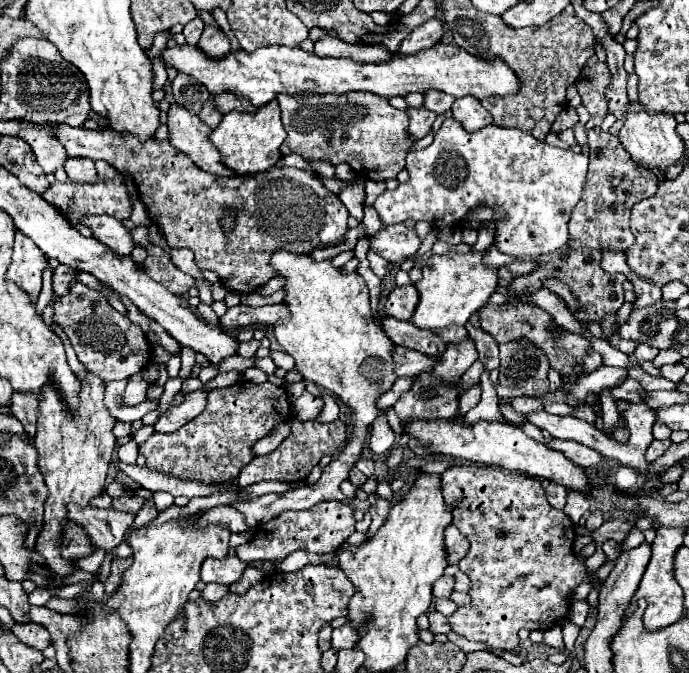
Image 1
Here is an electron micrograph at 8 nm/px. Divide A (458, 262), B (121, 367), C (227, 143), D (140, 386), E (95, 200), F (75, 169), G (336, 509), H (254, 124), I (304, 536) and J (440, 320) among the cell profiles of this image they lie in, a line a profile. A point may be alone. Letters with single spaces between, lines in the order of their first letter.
A J
B
C H
D
E
F
G I

